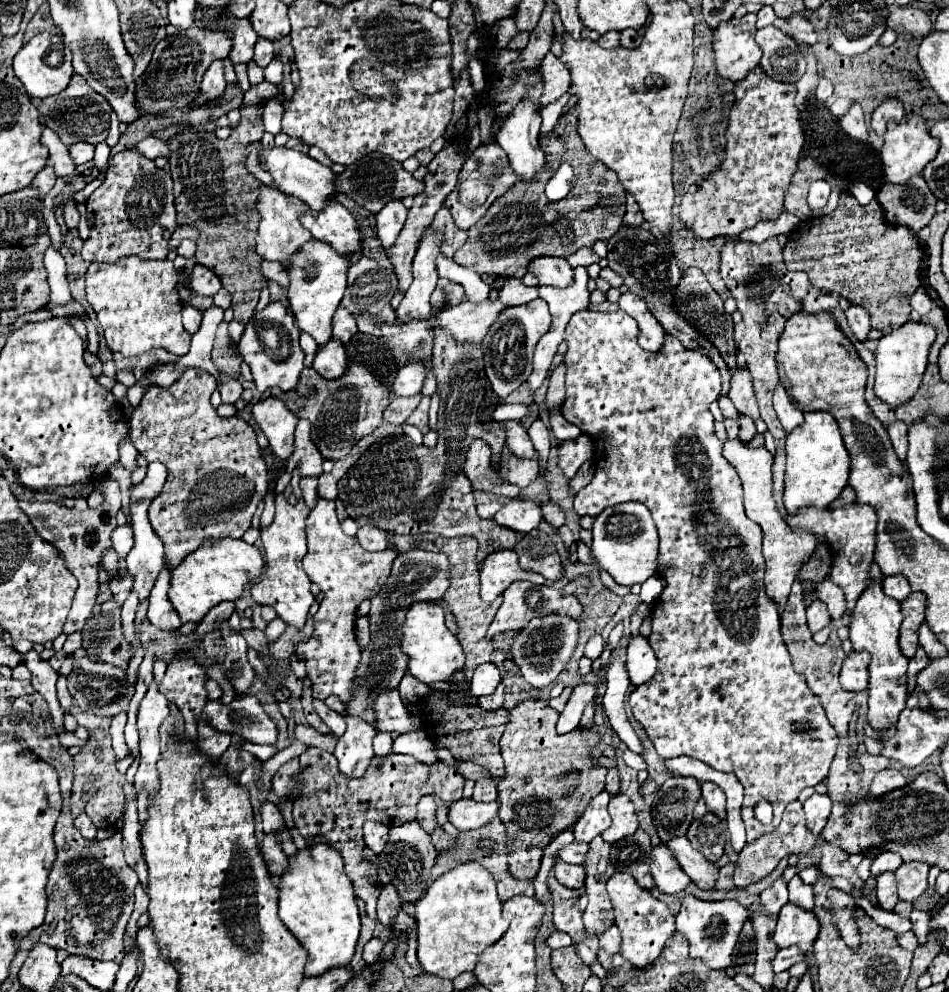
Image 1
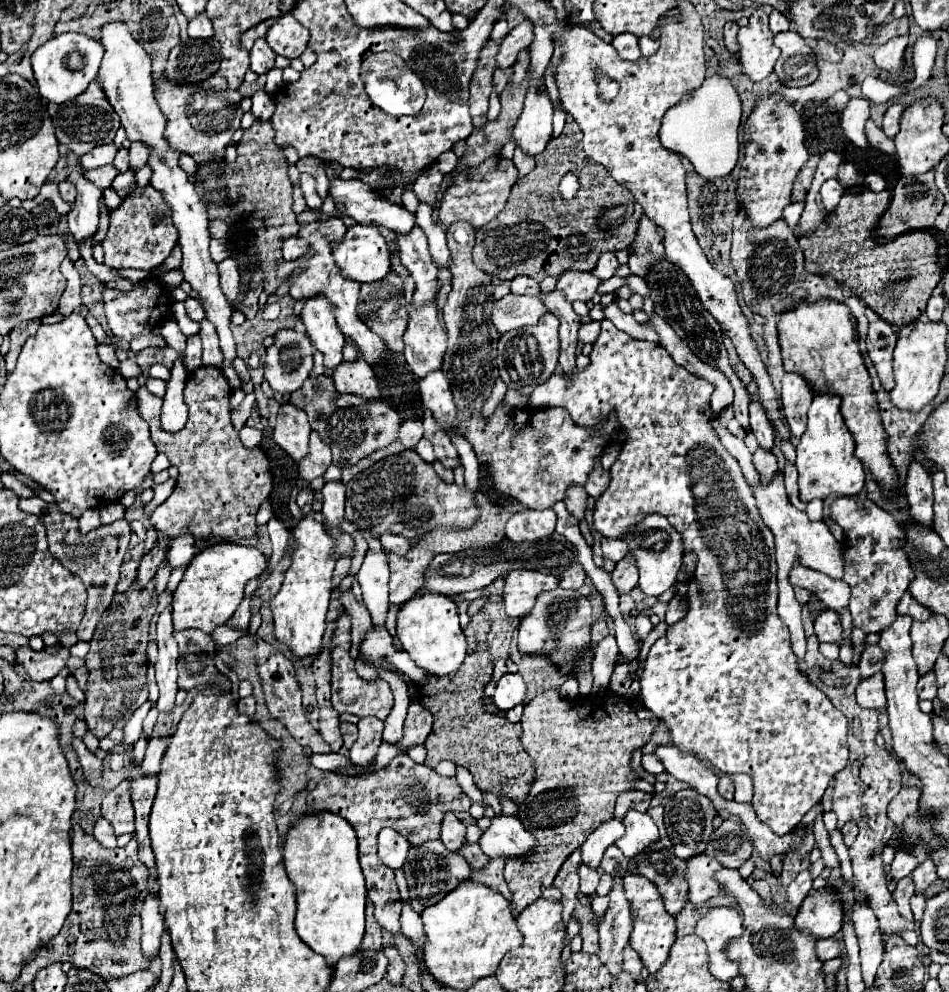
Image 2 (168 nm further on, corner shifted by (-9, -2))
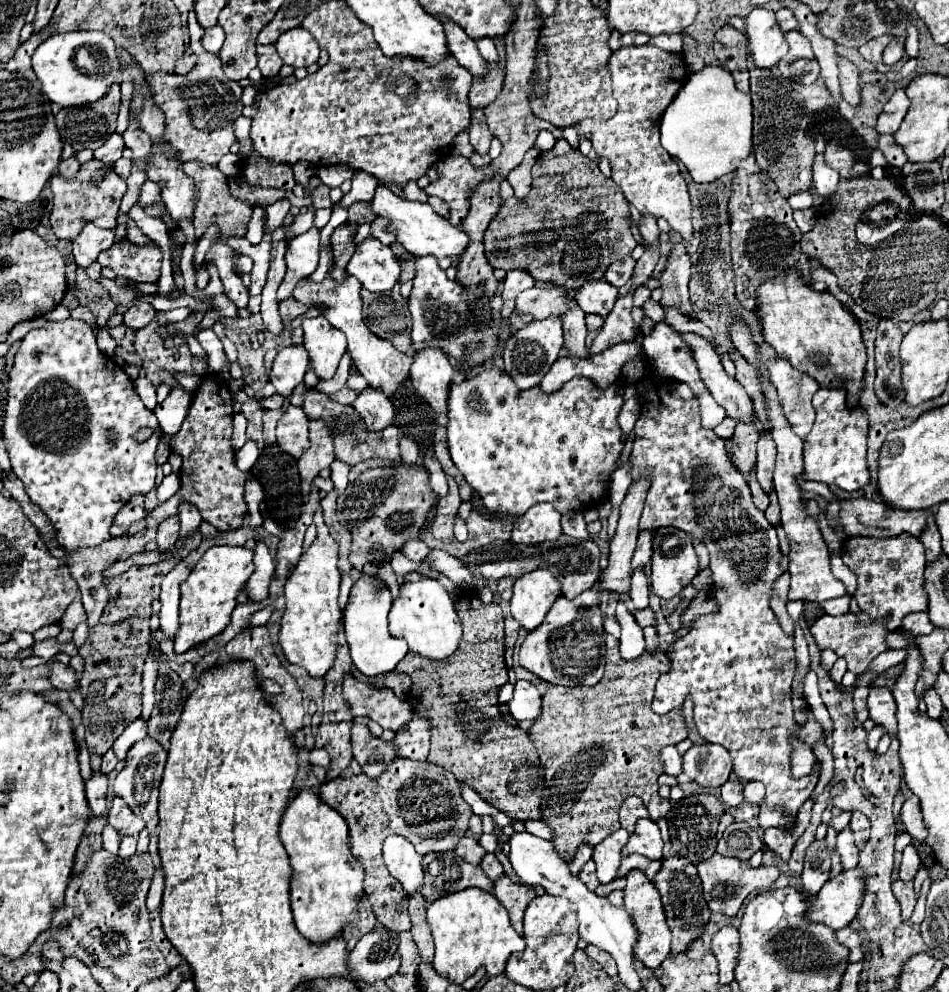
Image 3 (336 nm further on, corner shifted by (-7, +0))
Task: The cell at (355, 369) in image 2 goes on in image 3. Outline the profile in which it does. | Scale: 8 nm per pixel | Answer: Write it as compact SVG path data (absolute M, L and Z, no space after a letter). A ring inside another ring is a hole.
M374 387L364 389L358 395L354 409L360 413L360 417L364 419L366 427L370 431L380 431L380 429L386 429L388 425L392 425L394 407L392 407L390 399Z

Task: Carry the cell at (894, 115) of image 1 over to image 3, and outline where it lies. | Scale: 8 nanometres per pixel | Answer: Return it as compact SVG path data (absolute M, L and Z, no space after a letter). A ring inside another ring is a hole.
M898 89L892 95L892 99L884 105L884 111L880 113L878 123L876 123L876 131L880 135L894 135L906 115L908 107L910 107L910 101L908 101L904 89Z

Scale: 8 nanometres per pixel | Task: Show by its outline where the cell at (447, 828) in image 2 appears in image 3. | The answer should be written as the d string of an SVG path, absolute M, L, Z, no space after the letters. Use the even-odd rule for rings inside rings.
M462 837L456 851L454 851L458 857L462 857L466 863L472 863L472 865L480 865L480 861L484 859L484 849L478 845L476 839L472 837Z

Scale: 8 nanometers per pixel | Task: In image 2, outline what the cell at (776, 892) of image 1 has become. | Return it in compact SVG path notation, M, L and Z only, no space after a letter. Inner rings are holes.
M802 871L798 873L798 877L788 885L786 889L786 901L790 907L800 907L800 903L804 901L804 897L810 893L812 889L812 877L810 871Z

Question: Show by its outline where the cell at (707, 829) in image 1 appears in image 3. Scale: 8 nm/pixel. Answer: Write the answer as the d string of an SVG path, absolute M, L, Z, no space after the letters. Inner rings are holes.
M732 823L724 831L724 837L718 841L716 851L720 855L748 861L758 849L762 849L762 845L764 843L762 843L760 835L748 823Z

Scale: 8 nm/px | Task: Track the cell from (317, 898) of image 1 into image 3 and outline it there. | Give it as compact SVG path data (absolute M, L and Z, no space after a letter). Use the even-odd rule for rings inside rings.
M300 791L284 809L280 839L290 855L290 905L298 931L312 943L324 943L346 925L356 923L356 909L362 899L364 871L350 855L348 825L338 811L332 811L314 791Z

